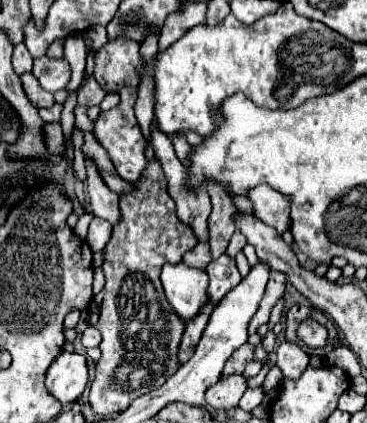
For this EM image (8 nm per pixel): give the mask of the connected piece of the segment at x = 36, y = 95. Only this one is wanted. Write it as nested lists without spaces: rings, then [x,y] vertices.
[[[28,72],[28,74],[22,74],[20,80],[22,80],[22,86],[24,86],[24,92],[26,92],[28,100],[30,100],[36,108],[50,108],[50,106],[54,104],[54,96],[52,96],[50,92],[46,92],[46,90],[38,84],[38,80],[36,80],[34,76],[30,76],[30,72]]]

